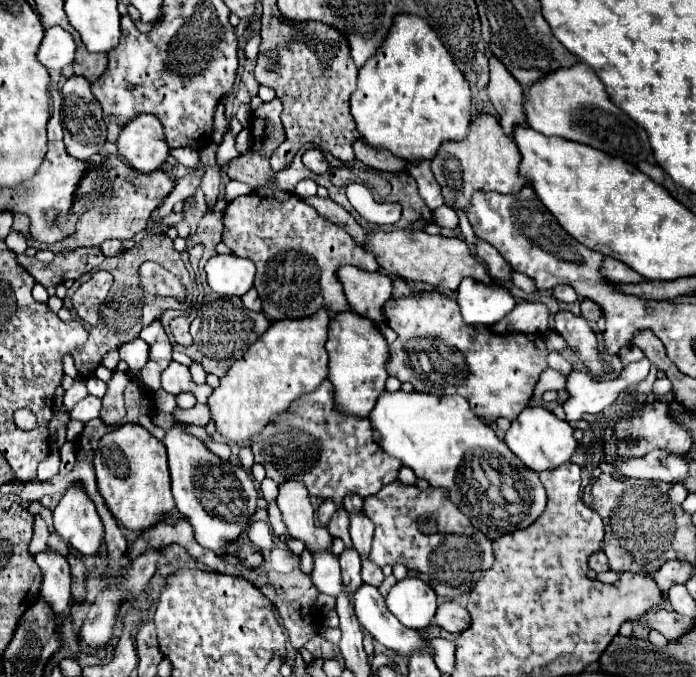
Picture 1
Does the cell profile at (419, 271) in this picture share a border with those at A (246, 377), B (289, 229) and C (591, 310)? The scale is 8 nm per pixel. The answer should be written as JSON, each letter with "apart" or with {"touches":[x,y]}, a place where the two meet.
{"A":"apart","B":{"touches":[373,254]},"C":"apart"}

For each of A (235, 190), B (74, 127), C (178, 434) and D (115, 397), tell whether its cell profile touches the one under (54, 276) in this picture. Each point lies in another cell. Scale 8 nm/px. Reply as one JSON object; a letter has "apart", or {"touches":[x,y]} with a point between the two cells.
{"A":"apart","B":"apart","C":"apart","D":"apart"}

